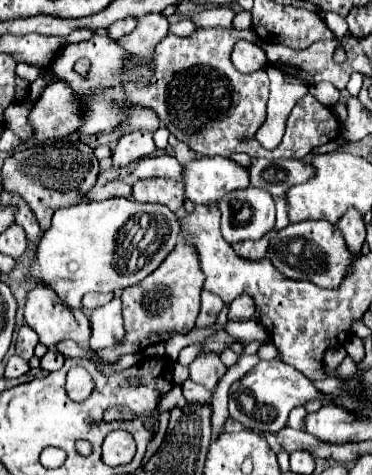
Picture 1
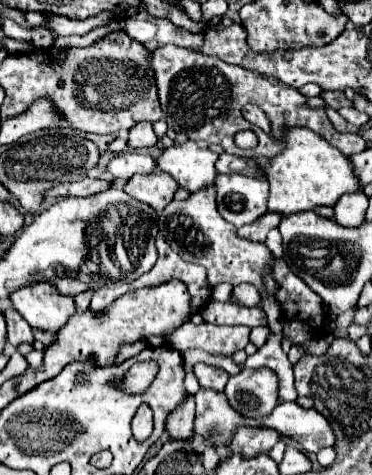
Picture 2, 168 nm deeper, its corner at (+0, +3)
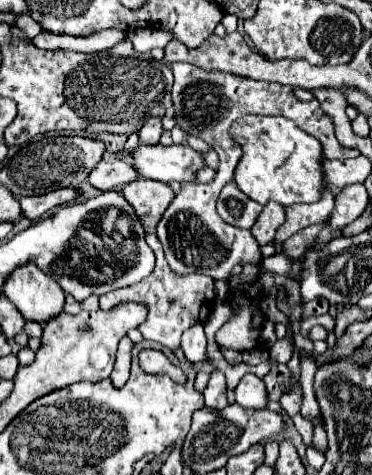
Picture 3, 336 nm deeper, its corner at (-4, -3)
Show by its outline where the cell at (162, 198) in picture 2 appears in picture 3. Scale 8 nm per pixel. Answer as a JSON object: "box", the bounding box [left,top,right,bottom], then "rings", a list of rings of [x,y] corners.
{"box":[123,179,175,229],"rings":[[[135,179],[123,187],[123,197],[135,209],[139,221],[147,229],[155,229],[175,193],[169,185],[151,179]]]}

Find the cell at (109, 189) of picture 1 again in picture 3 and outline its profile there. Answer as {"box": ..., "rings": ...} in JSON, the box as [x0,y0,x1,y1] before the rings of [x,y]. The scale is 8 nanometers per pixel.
{"box":[19,189,79,221],"rings":[[[57,189],[57,191],[45,193],[45,195],[37,195],[37,197],[21,197],[21,199],[19,199],[21,215],[27,217],[27,219],[31,219],[31,221],[37,221],[37,219],[41,219],[47,211],[51,211],[53,207],[71,203],[71,201],[77,199],[77,197],[79,197],[79,195],[77,195],[75,189]]]}

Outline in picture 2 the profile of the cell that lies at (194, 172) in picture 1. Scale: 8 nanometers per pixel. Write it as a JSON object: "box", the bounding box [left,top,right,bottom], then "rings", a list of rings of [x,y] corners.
{"box":[157,141,219,193],"rings":[[[185,141],[165,149],[157,157],[157,165],[173,175],[173,179],[187,191],[195,193],[203,187],[211,187],[217,177],[215,161],[219,159],[209,147],[199,147],[195,141]]]}

